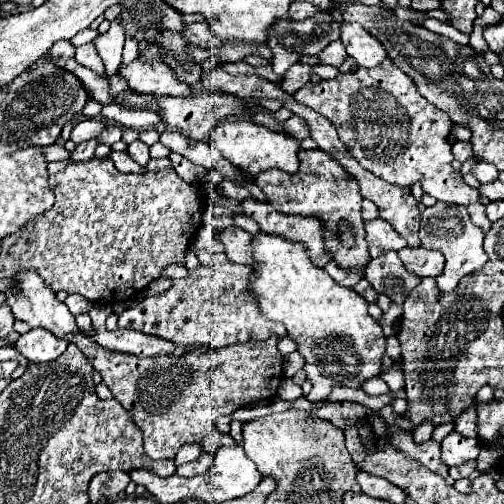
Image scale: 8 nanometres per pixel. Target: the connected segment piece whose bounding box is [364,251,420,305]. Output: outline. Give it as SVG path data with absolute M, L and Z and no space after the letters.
M394 251L370 259L370 263L364 267L364 277L378 293L388 295L396 305L402 305L408 293L420 283L420 277L416 277L416 273L408 273Z

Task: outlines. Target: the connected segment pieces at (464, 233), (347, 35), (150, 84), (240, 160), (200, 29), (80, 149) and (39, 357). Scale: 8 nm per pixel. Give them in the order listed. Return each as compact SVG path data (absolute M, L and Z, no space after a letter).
M436 203L432 207L428 207L422 213L422 227L420 227L420 241L424 247L430 249L438 249L444 253L446 257L446 267L444 273L440 277L436 277L438 289L442 293L452 293L458 285L458 281L468 275L478 271L486 261L488 255L484 253L482 241L484 241L484 233L480 231L480 227L476 227L470 221L468 209L464 209L462 205L444 205L444 203Z
M360 23L340 25L340 31L340 41L344 43L348 55L356 59L358 67L376 67L388 57L380 41L376 41L376 37L372 37Z
M132 61L128 67L118 69L118 73L128 81L130 89L138 93L154 93L154 95L172 95L172 97L190 97L192 91L182 81L176 81L176 73L168 69L168 65L160 61L142 63Z
M220 121L210 133L210 145L216 147L222 153L222 157L226 157L242 171L248 171L250 175L258 175L268 169L282 169L286 173L296 173L300 165L298 161L300 141L292 133L286 131L276 133L252 121Z
M206 21L186 25L184 37L188 37L188 41L192 45L198 45L198 47L204 47L204 49L210 49L210 51L216 51L220 47L220 39L212 33L212 27Z
M84 141L80 145L76 145L76 149L70 153L70 161L86 161L94 157L94 149L96 149L96 141Z
M30 329L16 341L16 349L30 363L50 363L66 351L66 345L66 339L56 339L46 329Z

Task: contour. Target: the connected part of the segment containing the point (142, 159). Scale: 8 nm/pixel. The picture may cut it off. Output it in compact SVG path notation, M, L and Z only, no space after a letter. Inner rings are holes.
M136 139L134 143L128 145L126 153L140 165L140 167L146 167L146 163L150 161L150 151L148 151L148 145L144 145L140 139Z

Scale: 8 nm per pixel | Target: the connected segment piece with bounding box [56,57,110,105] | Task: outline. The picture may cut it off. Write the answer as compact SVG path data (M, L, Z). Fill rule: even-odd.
M70 57L70 59L56 59L56 65L72 71L72 73L82 81L84 89L90 93L92 99L96 99L96 101L100 101L100 103L104 103L104 105L110 101L110 95L108 95L108 79L98 77L98 75L92 73L90 69L84 69L82 65L76 63L74 57Z

